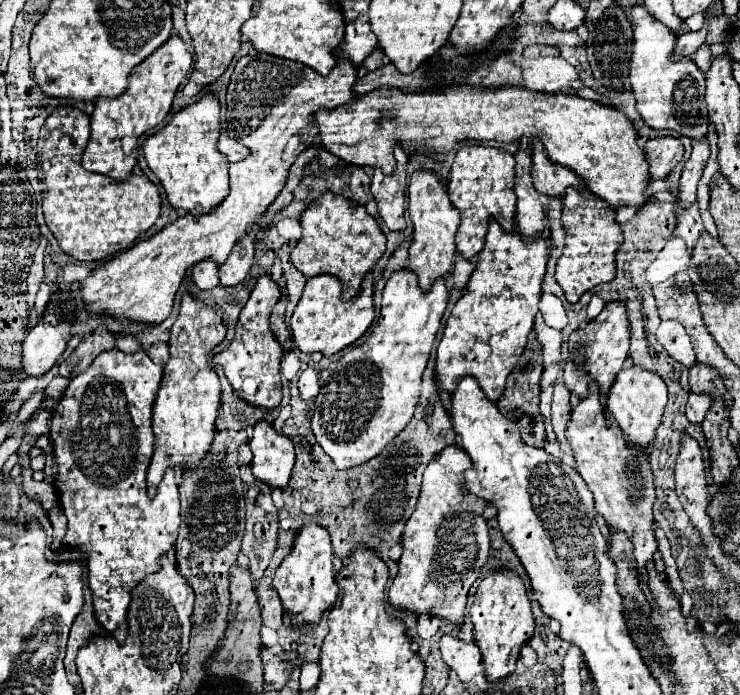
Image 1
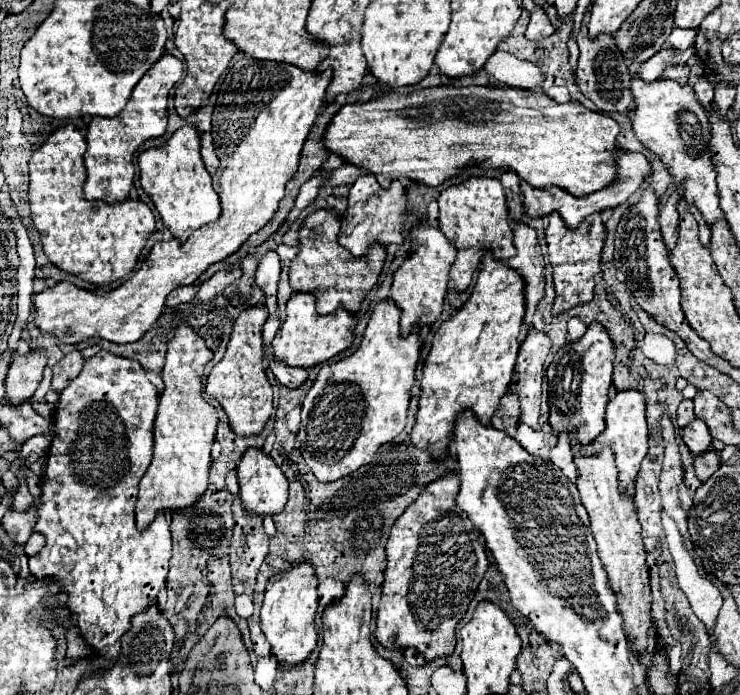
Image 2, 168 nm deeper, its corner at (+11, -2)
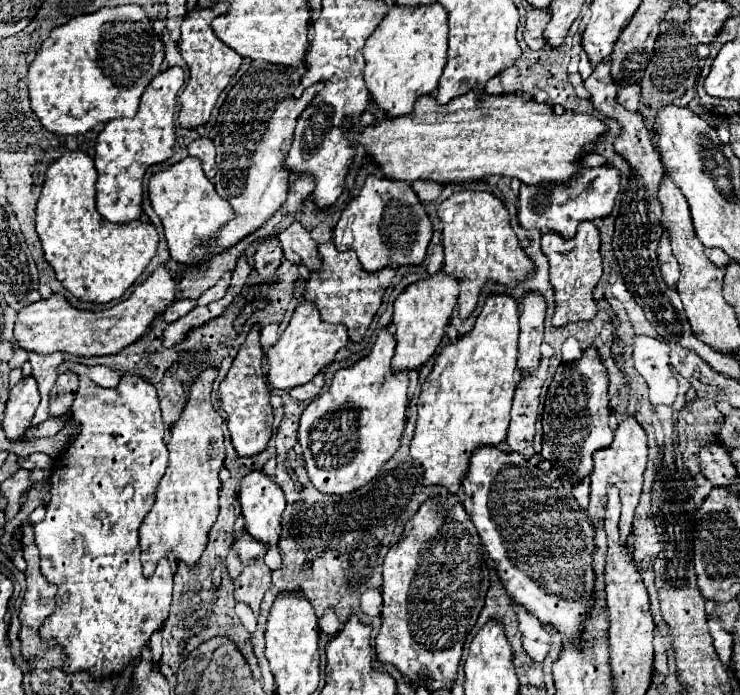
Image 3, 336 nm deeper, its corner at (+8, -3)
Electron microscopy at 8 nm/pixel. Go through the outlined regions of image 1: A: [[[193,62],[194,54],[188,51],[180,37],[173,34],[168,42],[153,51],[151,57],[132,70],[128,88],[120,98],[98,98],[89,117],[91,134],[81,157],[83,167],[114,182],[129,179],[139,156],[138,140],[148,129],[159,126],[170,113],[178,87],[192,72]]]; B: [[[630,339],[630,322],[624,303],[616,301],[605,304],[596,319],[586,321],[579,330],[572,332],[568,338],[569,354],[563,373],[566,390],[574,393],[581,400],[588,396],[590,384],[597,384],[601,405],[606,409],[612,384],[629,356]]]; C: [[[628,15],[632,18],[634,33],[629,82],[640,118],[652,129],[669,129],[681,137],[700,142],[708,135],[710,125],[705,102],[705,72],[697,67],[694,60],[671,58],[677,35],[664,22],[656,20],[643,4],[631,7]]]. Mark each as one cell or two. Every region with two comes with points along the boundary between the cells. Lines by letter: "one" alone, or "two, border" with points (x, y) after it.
A: one
B: one
C: one

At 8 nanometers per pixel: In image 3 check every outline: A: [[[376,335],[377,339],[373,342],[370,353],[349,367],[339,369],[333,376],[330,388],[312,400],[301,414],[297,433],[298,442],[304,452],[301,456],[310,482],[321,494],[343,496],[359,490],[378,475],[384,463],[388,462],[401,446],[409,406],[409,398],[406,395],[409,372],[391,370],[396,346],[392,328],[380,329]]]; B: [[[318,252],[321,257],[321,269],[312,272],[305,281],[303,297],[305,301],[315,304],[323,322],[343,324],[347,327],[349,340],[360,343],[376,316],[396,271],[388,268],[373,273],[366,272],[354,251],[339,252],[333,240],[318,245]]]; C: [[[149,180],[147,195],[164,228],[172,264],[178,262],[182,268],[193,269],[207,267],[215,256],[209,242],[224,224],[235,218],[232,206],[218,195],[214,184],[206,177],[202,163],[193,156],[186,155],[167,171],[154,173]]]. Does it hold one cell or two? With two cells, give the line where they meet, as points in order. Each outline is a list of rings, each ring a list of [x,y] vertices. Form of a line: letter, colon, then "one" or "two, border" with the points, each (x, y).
A: one
B: one
C: one

